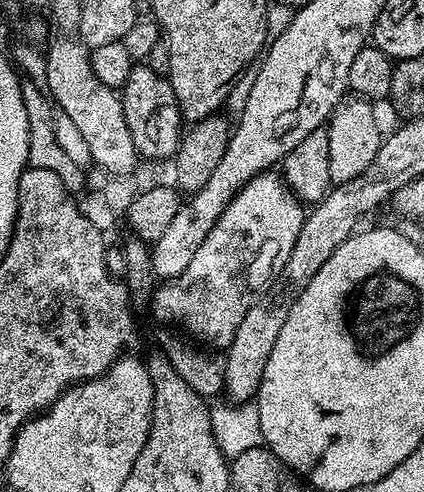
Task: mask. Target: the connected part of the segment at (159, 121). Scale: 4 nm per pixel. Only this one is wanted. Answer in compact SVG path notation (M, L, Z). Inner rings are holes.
M147 64L134 65L121 88L120 99L124 120L127 121L128 132L138 155L142 159L172 159L180 143L183 119L168 79L154 72Z

